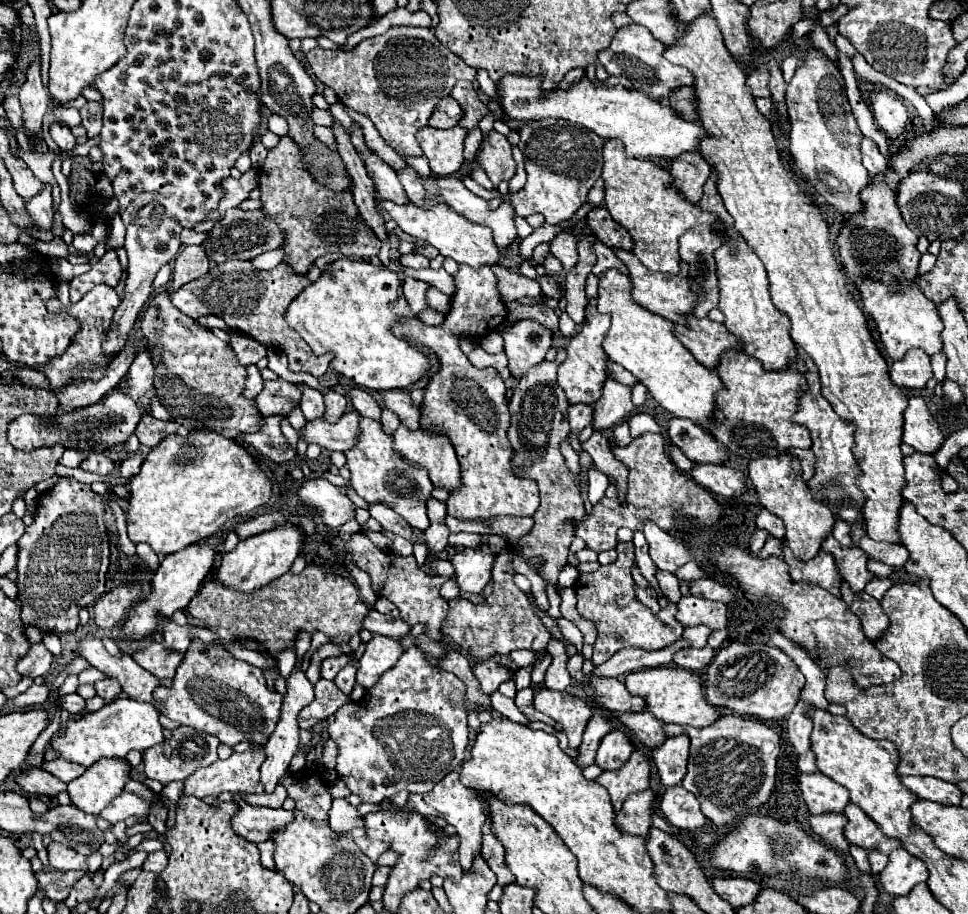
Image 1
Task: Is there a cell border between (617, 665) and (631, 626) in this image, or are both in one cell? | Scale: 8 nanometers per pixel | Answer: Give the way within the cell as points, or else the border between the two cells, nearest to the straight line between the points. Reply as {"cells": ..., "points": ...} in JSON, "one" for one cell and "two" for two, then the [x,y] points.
{"cells":"two","points":[[595,666],[605,663],[620,649],[635,647],[645,649],[646,651],[659,651],[681,638]]}

